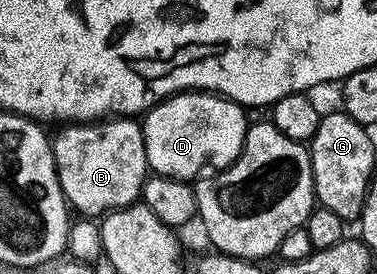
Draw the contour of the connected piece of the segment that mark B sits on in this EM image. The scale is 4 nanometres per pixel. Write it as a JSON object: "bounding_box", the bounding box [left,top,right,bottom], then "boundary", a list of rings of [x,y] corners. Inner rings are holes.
{"bounding_box":[53,117,150,217],"boundary":[[[114,117],[108,121],[69,125],[53,143],[55,169],[59,173],[65,199],[74,212],[81,217],[104,217],[113,211],[134,206],[142,198],[147,180],[150,178],[145,144],[145,128],[136,118]]]}

